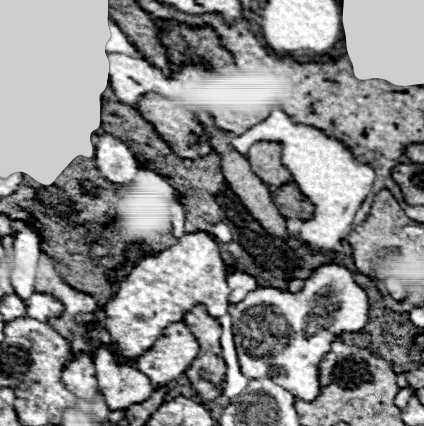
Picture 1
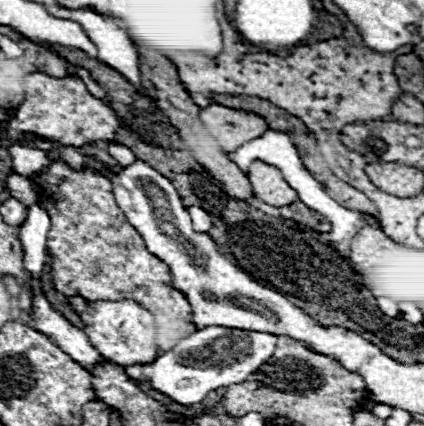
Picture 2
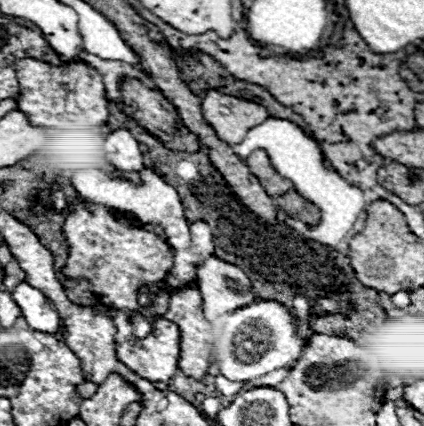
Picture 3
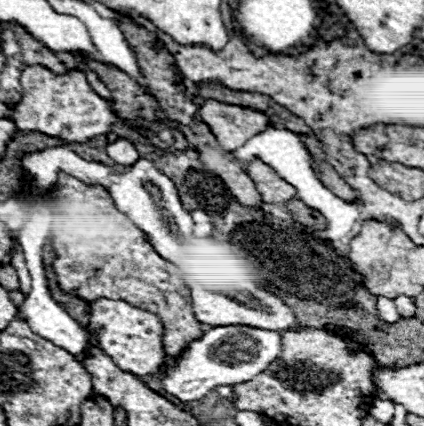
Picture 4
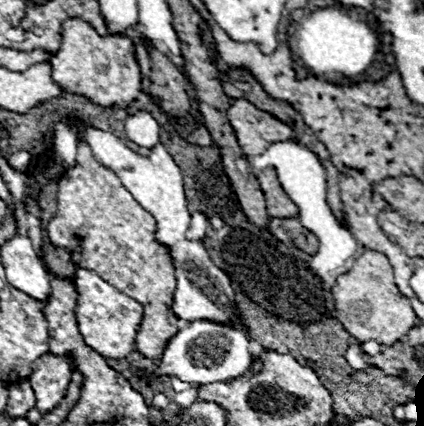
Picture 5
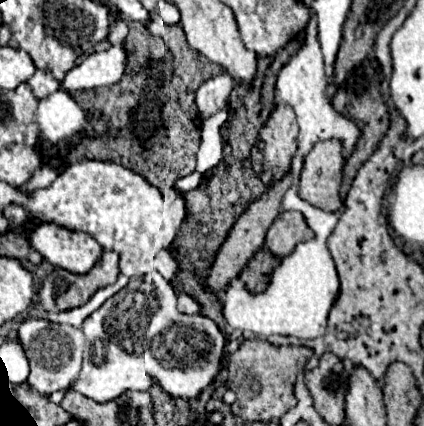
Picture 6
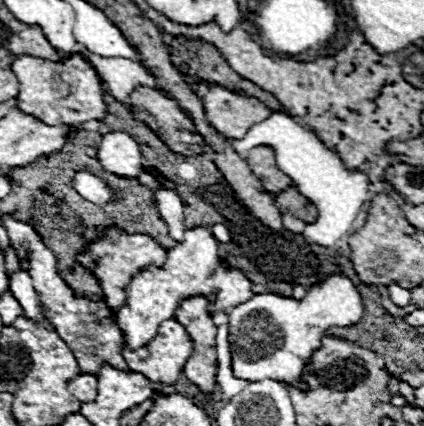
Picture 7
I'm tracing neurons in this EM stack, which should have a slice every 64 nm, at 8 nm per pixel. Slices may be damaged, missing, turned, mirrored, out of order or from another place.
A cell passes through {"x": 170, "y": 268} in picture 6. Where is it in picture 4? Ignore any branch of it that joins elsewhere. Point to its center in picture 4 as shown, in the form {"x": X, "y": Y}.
{"x": 223, "y": 295}

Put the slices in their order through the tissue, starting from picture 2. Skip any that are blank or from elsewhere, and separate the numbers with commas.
2, 4, 5, 3, 7, 1, 6

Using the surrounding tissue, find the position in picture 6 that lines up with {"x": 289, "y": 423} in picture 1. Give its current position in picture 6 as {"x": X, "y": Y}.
{"x": 55, "y": 381}

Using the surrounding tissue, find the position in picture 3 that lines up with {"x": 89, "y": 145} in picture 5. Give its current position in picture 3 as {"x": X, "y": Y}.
{"x": 75, "y": 180}

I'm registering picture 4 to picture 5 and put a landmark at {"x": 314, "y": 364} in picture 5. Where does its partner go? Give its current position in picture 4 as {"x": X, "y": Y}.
{"x": 350, "y": 332}

